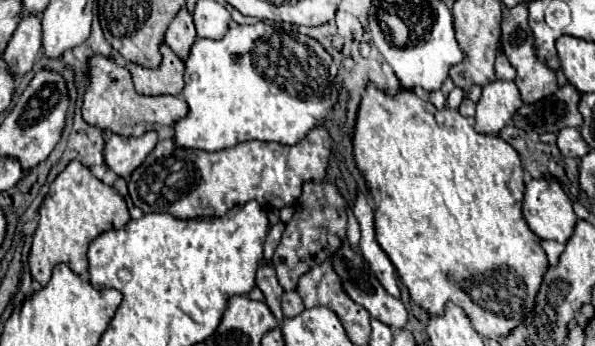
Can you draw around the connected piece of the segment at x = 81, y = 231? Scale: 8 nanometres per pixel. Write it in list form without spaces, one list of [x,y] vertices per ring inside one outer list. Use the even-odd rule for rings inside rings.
[[[71,161],[51,183],[47,197],[39,207],[39,225],[33,237],[29,267],[33,279],[45,285],[57,263],[67,263],[77,275],[87,271],[87,247],[103,231],[121,229],[129,221],[125,197],[111,185],[91,175],[81,161]]]

